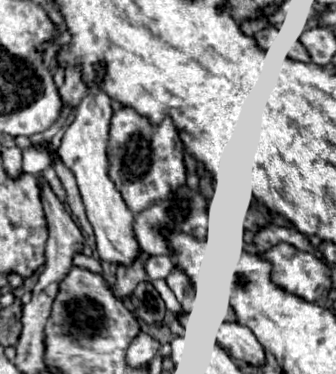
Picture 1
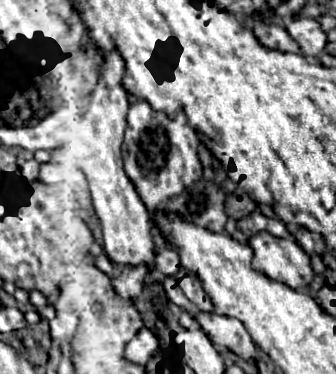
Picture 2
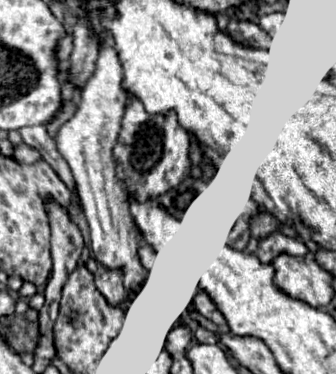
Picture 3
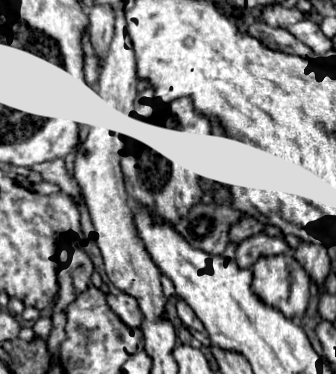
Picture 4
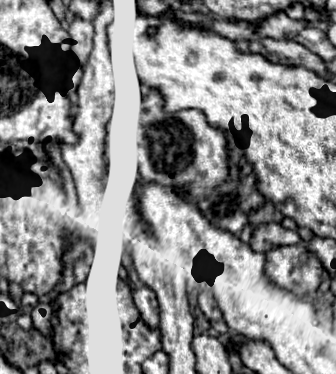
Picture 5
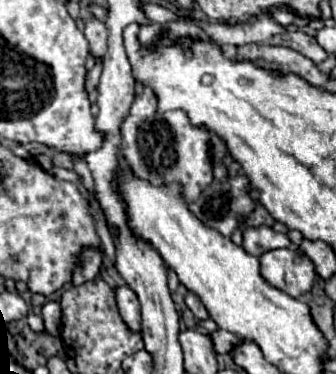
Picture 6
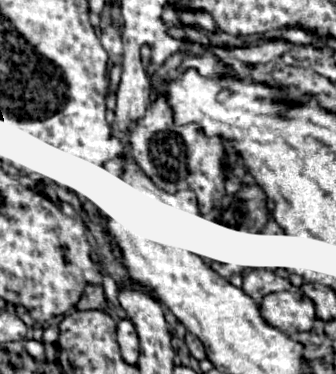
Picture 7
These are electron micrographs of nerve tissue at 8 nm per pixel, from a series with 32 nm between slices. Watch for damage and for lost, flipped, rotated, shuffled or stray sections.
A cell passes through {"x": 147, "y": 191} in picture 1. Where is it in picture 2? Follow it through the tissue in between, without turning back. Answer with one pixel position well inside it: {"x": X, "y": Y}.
{"x": 160, "y": 155}

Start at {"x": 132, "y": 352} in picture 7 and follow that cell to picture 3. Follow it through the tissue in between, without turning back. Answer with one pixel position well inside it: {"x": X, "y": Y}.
{"x": 111, "y": 283}

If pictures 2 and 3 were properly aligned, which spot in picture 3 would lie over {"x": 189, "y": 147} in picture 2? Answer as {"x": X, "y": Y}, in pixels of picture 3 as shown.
{"x": 179, "y": 149}

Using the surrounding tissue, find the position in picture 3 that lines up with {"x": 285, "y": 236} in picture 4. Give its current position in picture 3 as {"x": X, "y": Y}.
{"x": 305, "y": 241}

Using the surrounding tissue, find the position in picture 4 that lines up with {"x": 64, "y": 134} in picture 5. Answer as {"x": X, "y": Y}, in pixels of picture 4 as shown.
{"x": 79, "y": 151}

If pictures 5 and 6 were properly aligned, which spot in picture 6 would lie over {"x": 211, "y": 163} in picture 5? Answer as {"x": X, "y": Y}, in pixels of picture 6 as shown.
{"x": 193, "y": 165}

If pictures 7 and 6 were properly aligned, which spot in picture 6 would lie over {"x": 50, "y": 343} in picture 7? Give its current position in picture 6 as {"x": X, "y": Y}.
{"x": 52, "y": 319}

